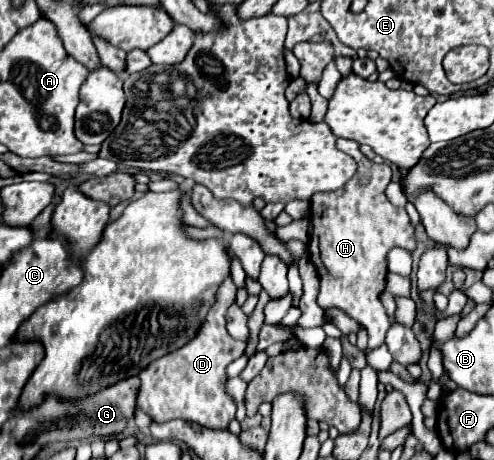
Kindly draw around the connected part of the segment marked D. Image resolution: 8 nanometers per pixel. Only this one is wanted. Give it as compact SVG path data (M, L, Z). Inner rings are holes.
M228 277L220 285L216 303L210 309L198 335L182 349L152 361L146 369L140 371L138 377L142 385L138 393L138 407L150 415L152 421L164 423L172 419L184 419L208 429L228 429L228 423L236 413L236 401L226 393L226 367L246 349L244 341L232 339L226 331L226 313L234 301L236 287L232 283L232 277Z

